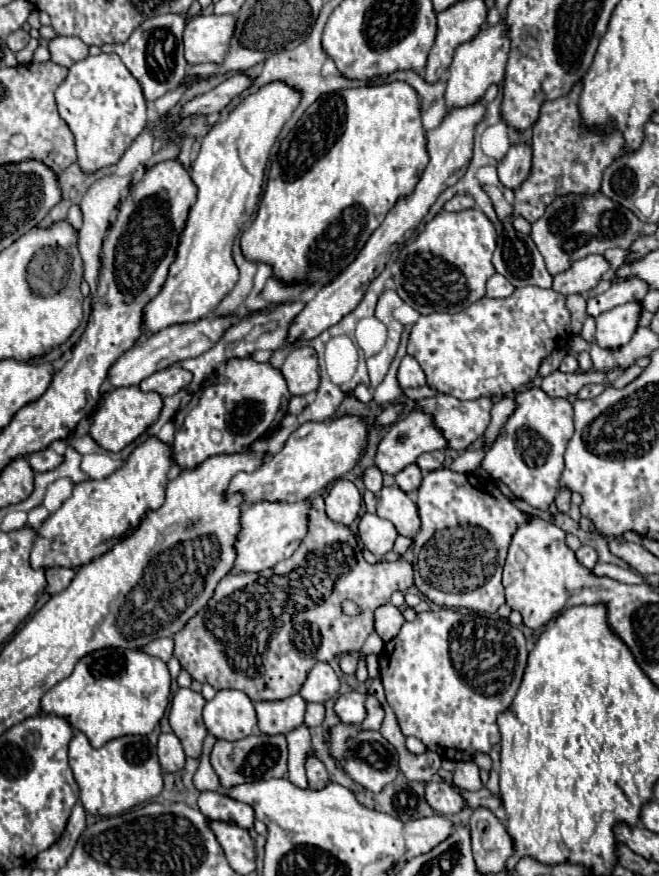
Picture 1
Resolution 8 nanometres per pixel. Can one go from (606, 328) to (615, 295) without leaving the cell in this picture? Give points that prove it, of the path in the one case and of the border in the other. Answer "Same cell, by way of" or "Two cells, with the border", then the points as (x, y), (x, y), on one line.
Two cells, with the border (596, 318), (601, 313), (606, 313), (619, 305), (624, 305), (631, 301), (641, 302)

